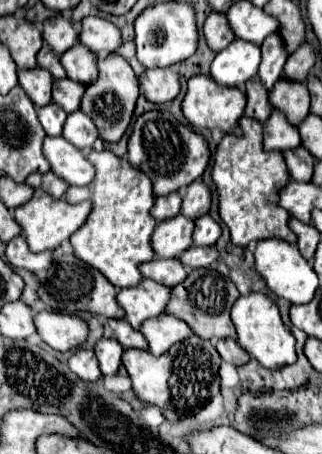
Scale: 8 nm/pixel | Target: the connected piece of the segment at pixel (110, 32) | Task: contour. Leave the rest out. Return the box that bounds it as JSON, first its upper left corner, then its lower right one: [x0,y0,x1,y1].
[78,17,122,53]

